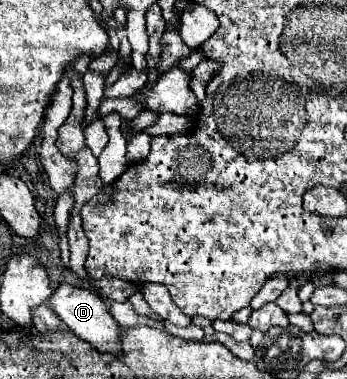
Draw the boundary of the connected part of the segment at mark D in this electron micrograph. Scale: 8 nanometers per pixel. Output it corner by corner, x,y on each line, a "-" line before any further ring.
62,283
62,285
58,285
54,289
54,293
50,297
50,309
62,319
62,323
72,333
76,333
80,339
88,341
94,349
98,349
98,351
110,351
110,353
120,351
120,327
114,321
114,317
110,315
108,305
98,297
96,291

